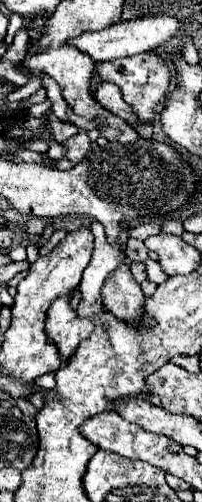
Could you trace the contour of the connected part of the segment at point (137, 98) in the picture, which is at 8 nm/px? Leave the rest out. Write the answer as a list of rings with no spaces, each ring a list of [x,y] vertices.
[[[145,52],[131,58],[119,58],[115,62],[95,62],[95,74],[99,74],[99,78],[105,82],[117,84],[121,88],[125,102],[135,104],[133,110],[135,114],[139,114],[143,122],[153,124],[157,120],[157,108],[161,106],[161,100],[167,96],[167,88],[171,80],[171,68],[163,58],[163,54],[159,56],[153,52]]]

